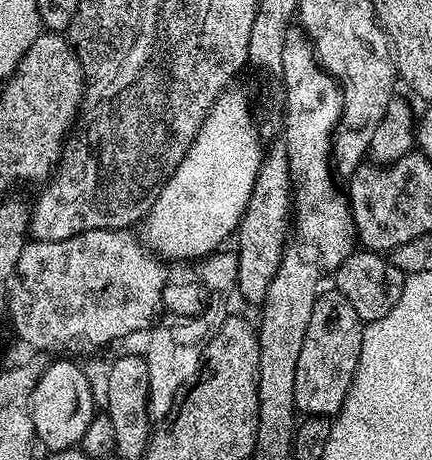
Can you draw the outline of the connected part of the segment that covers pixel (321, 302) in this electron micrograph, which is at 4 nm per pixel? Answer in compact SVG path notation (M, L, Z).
M323 294L315 303L304 345L300 345L300 361L296 361L294 405L303 416L337 416L358 368L363 326L364 320L342 295Z

